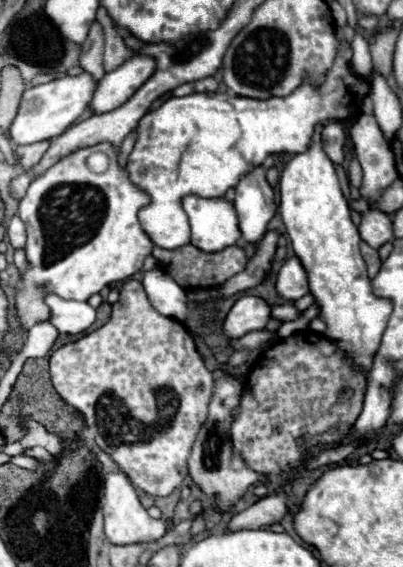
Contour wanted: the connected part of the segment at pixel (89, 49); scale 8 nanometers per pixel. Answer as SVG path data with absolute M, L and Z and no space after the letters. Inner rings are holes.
M96 21L90 27L86 41L82 43L82 53L80 53L80 67L84 71L90 71L96 79L104 77L102 51L104 51L104 33L102 33L102 25Z

